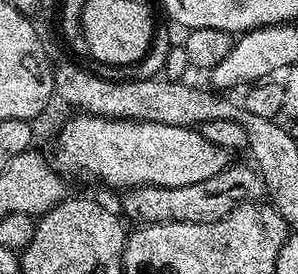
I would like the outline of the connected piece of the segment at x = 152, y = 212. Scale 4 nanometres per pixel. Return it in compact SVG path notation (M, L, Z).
M230 163L215 178L207 178L207 182L195 182L191 186L143 186L131 188L124 193L120 211L126 217L137 220L138 225L162 224L163 222L215 222L222 220L231 210L246 203L259 192L259 176L248 163Z

